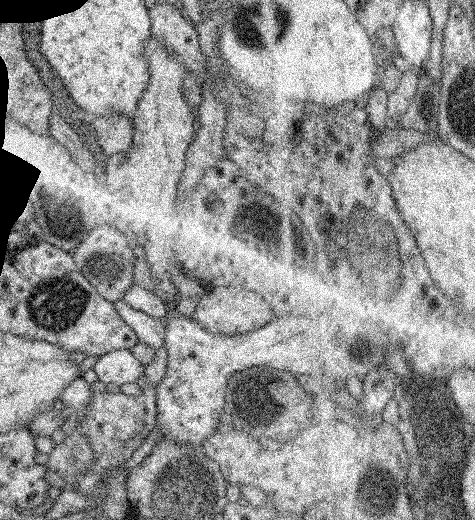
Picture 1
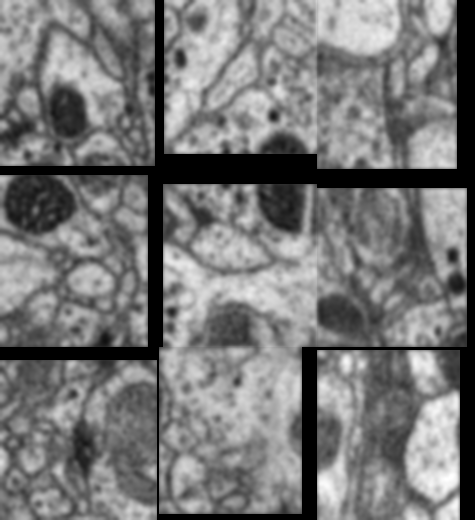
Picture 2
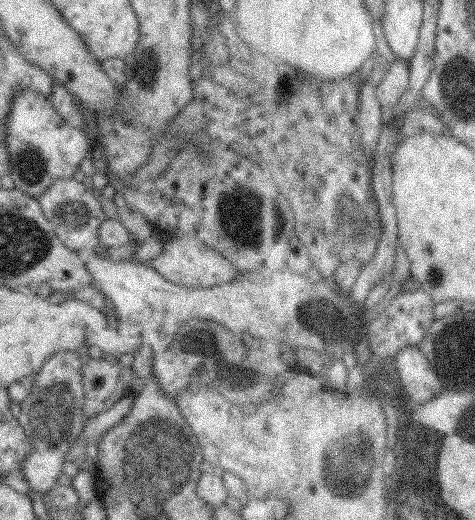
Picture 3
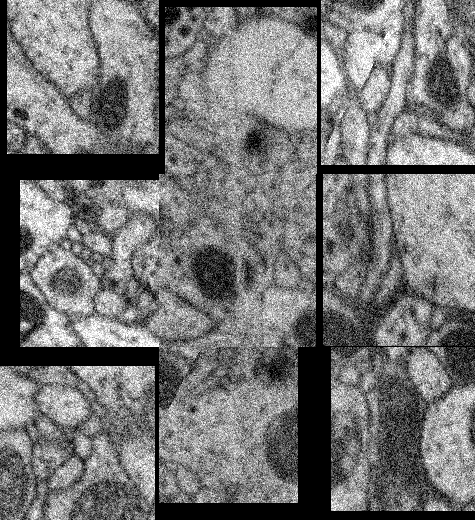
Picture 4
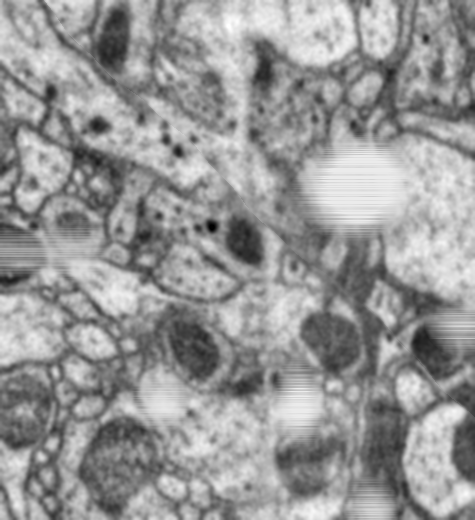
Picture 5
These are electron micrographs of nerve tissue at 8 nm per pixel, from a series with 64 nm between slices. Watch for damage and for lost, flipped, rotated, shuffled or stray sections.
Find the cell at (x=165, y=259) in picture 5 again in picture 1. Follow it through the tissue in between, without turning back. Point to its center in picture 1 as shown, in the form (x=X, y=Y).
(x=225, y=313)

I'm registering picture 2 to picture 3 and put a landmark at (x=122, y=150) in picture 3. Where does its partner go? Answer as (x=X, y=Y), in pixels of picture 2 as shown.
(x=171, y=95)

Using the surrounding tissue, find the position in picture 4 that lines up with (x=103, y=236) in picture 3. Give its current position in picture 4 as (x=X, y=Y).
(x=97, y=304)

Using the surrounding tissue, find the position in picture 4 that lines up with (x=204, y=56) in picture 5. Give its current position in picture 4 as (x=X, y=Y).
(x=195, y=123)

